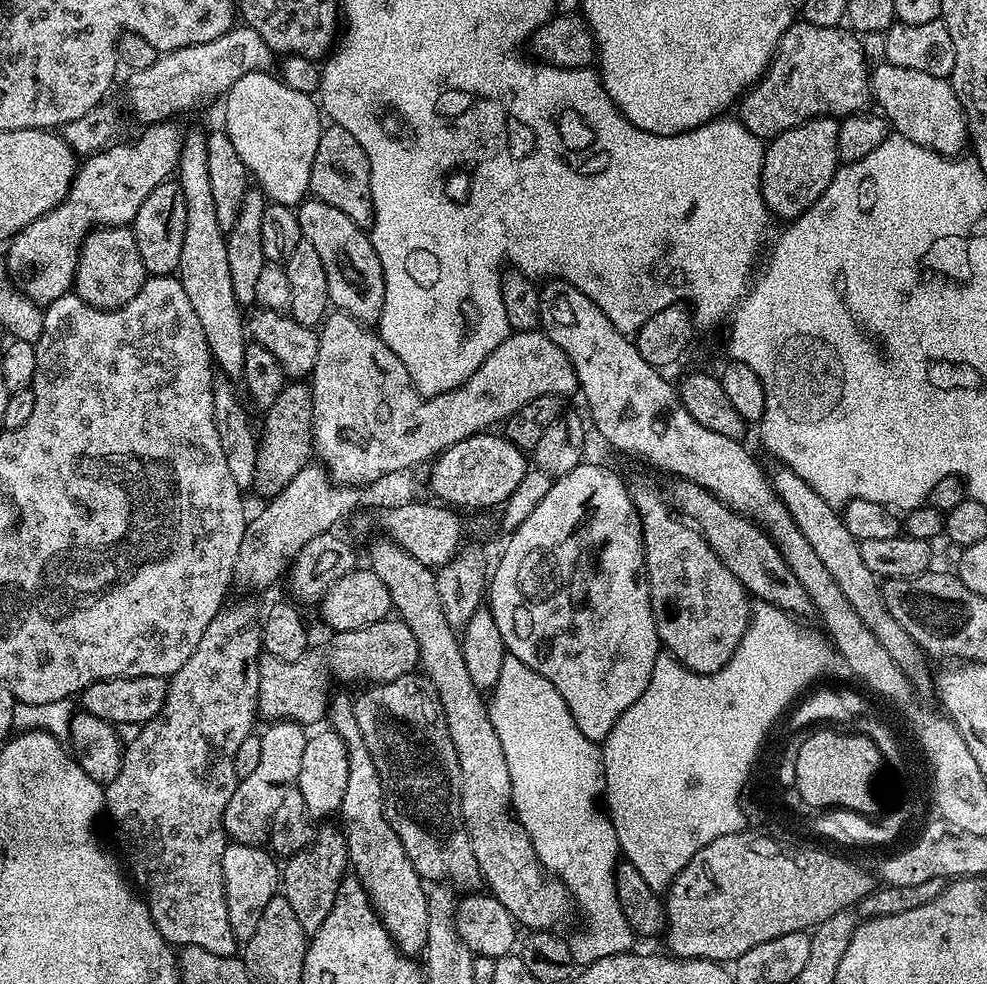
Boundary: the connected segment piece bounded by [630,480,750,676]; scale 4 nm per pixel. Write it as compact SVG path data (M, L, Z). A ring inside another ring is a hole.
M648 480L631 481L632 504L640 515L640 529L644 539L644 571L648 574L648 593L652 599L652 613L656 619L656 633L663 651L675 658L691 672L703 676L722 670L738 650L742 634L746 634L750 619L750 593L726 570L714 554L706 538L689 521L673 508L669 497L664 496Z

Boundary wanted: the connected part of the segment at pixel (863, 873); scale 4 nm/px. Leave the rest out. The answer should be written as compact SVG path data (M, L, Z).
M746 831L722 834L722 838L702 846L674 877L663 897L667 951L681 960L734 962L758 942L770 942L778 934L811 930L826 918L851 909L872 892L874 881L866 869L832 852L803 848L798 843Z

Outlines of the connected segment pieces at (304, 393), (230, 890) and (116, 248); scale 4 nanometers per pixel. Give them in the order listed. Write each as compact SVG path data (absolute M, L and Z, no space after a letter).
M304 382L285 383L284 389L274 398L274 406L264 413L264 432L258 436L258 462L256 463L256 483L254 492L263 498L277 496L281 490L313 459L312 423L314 406L312 389Z
M228 842L222 854L222 878L226 890L226 911L230 914L230 930L234 930L237 941L249 940L262 918L262 910L266 910L266 902L277 896L281 887L281 865L267 847Z
M101 226L89 232L82 242L76 263L75 295L81 296L90 306L102 310L114 310L126 306L144 281L149 277L142 266L142 254L138 254L138 242L131 227Z

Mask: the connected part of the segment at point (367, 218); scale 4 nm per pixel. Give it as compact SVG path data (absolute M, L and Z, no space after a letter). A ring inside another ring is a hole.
M328 126L321 131L318 154L314 154L314 170L310 170L310 192L315 199L342 210L359 228L371 229L374 202L370 194L370 162L368 155L354 142L350 130Z

